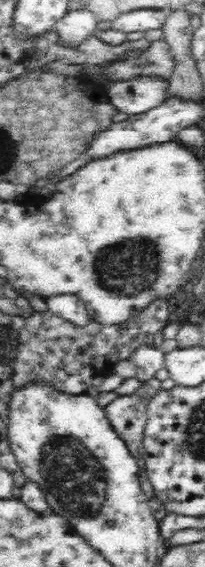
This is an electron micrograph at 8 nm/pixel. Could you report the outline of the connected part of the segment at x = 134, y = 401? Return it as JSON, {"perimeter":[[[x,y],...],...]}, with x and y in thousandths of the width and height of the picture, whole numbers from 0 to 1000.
{"perimeter":[[[644,695],[639,698],[576,698],[502,718],[537,750],[590,778],[615,783],[634,802],[668,811],[707,802],[698,760],[717,744],[722,709]]]}

